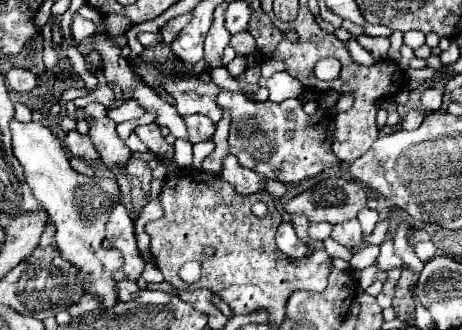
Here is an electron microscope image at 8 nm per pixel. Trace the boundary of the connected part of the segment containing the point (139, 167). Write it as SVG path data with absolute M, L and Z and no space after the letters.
M132 157L130 161L128 161L128 173L130 175L134 175L134 177L142 177L142 185L146 187L146 189L150 189L150 181L152 181L152 169L148 167L148 163L144 161L144 159L136 159L136 157Z

